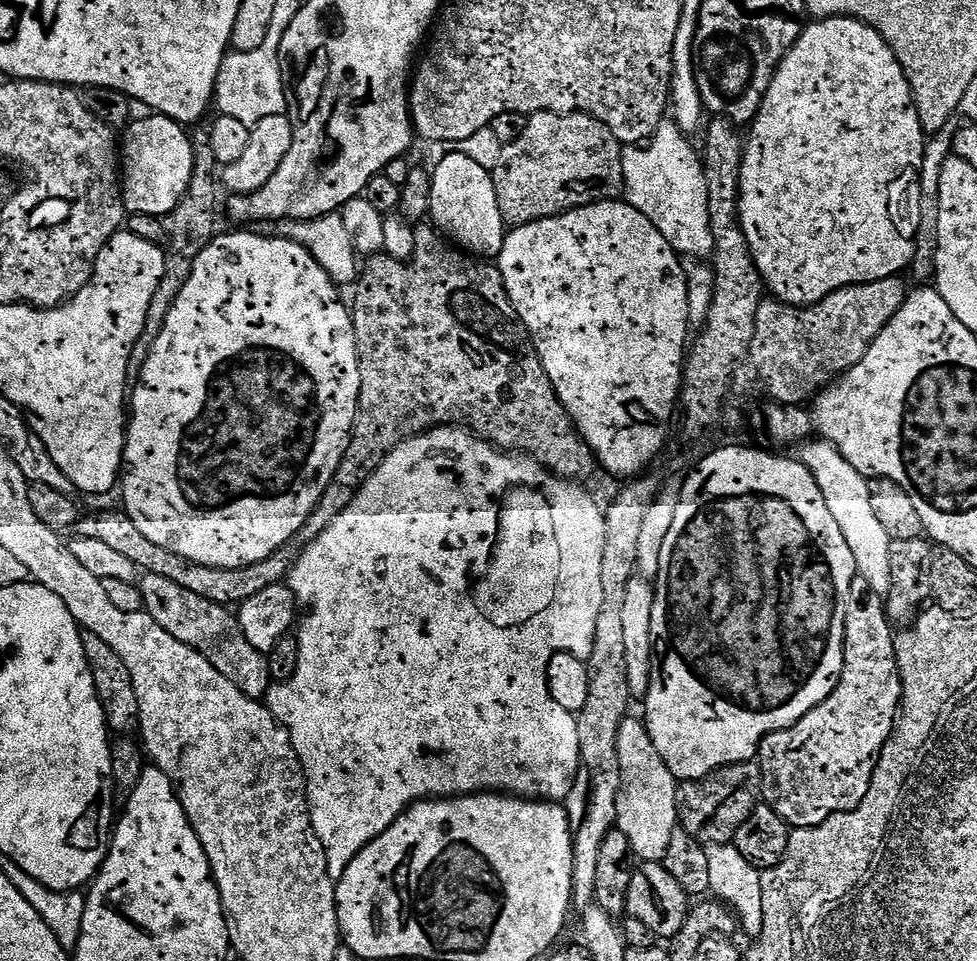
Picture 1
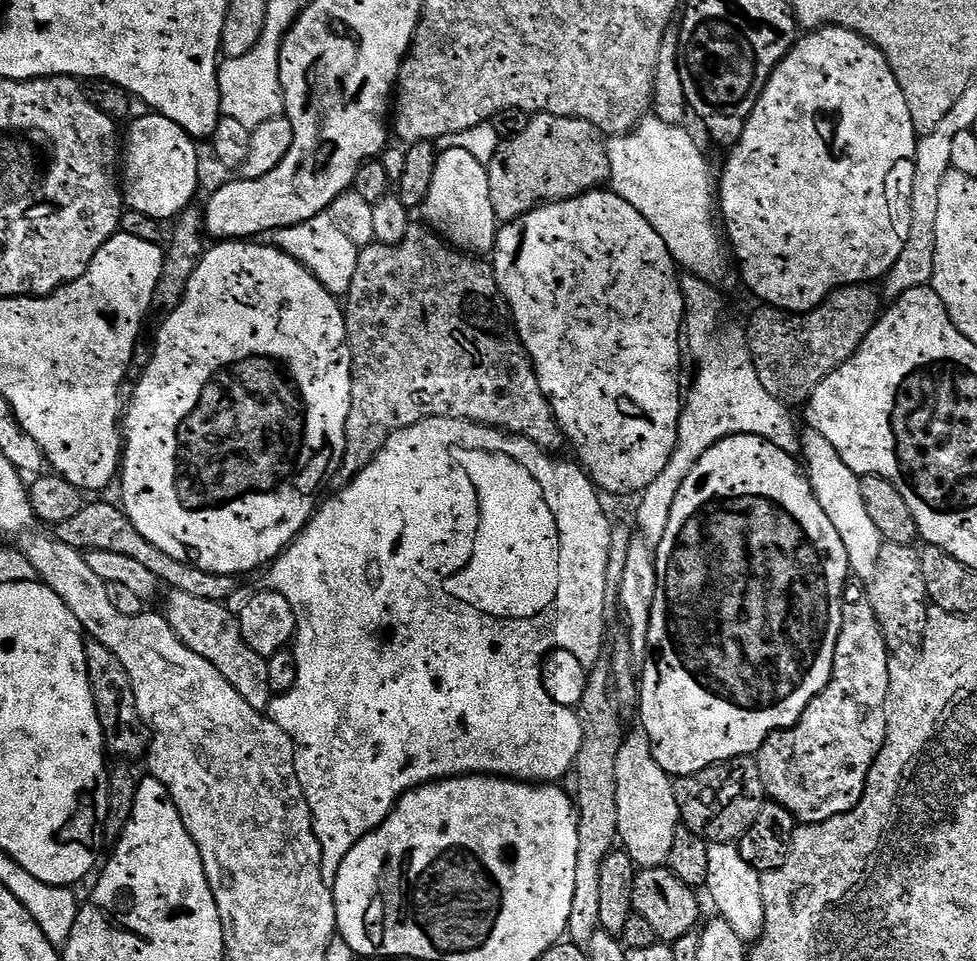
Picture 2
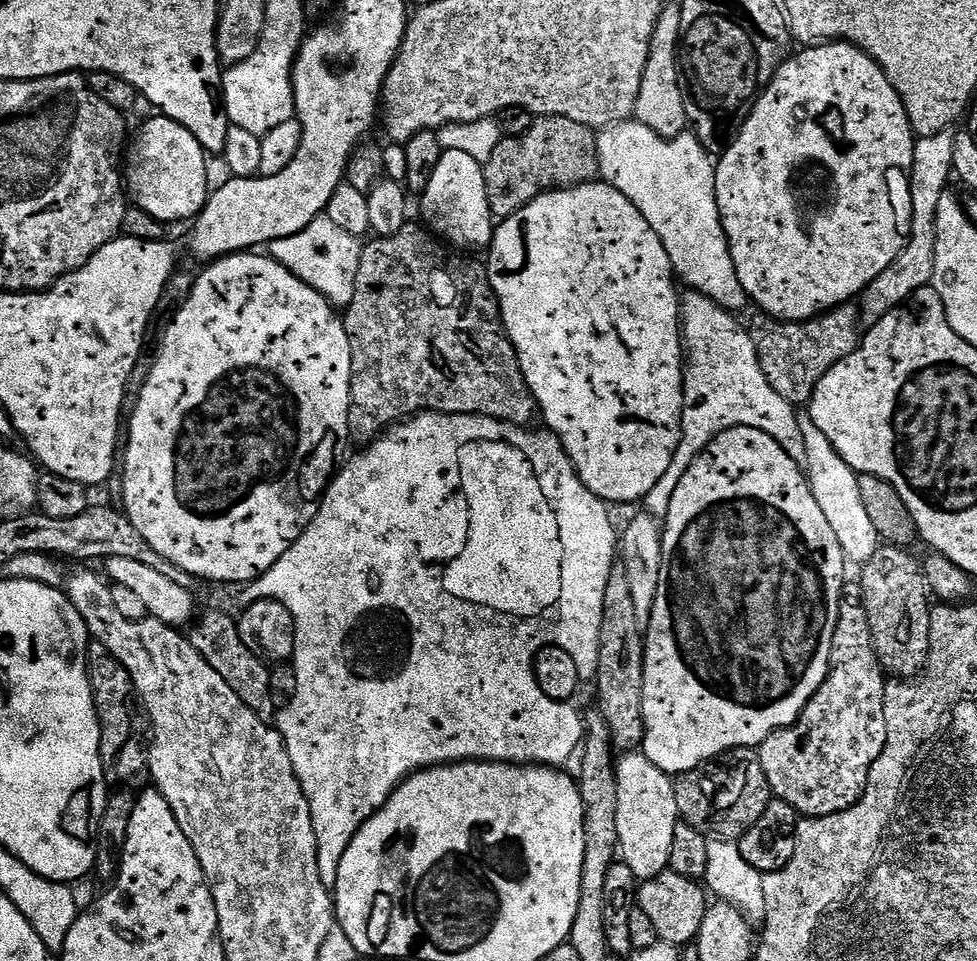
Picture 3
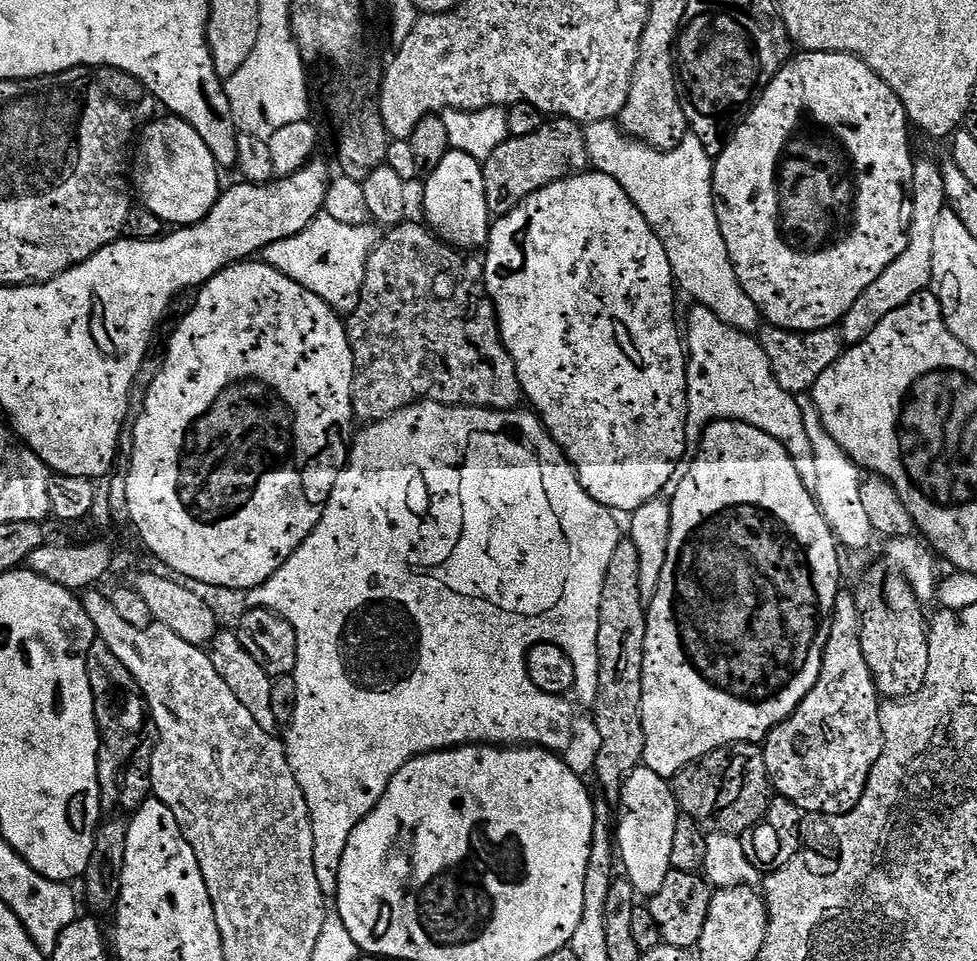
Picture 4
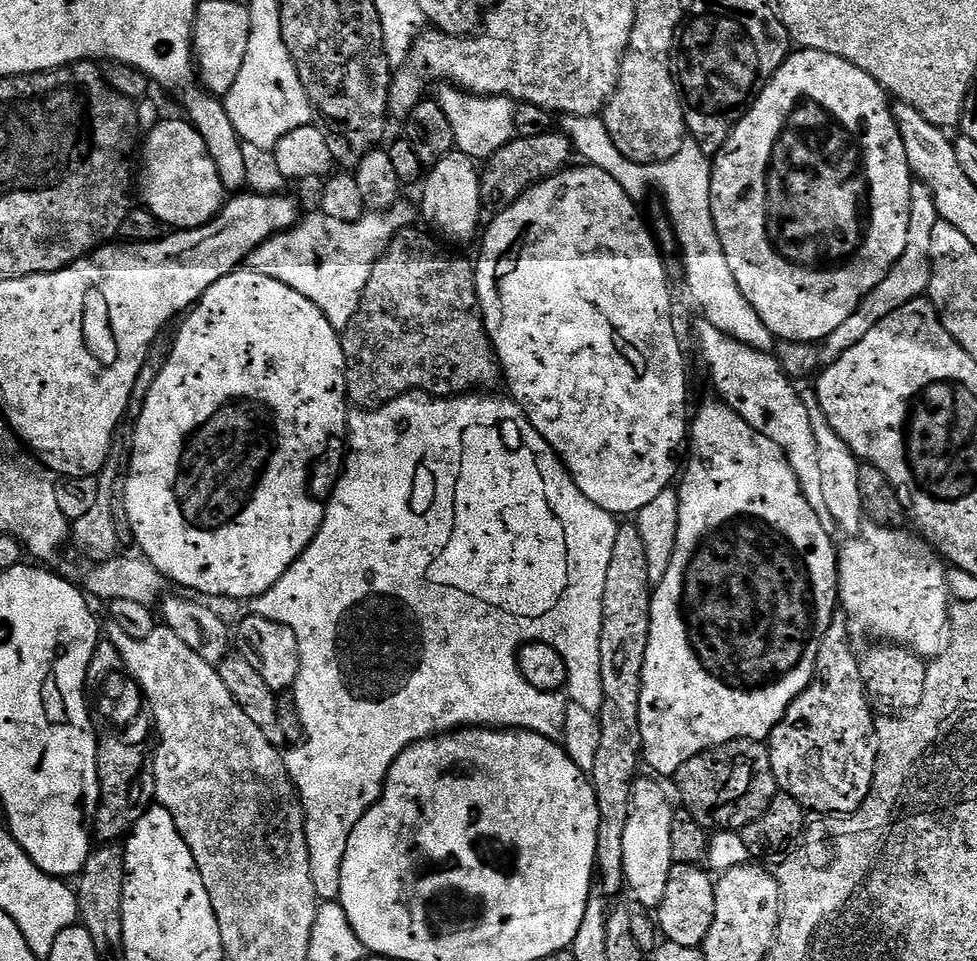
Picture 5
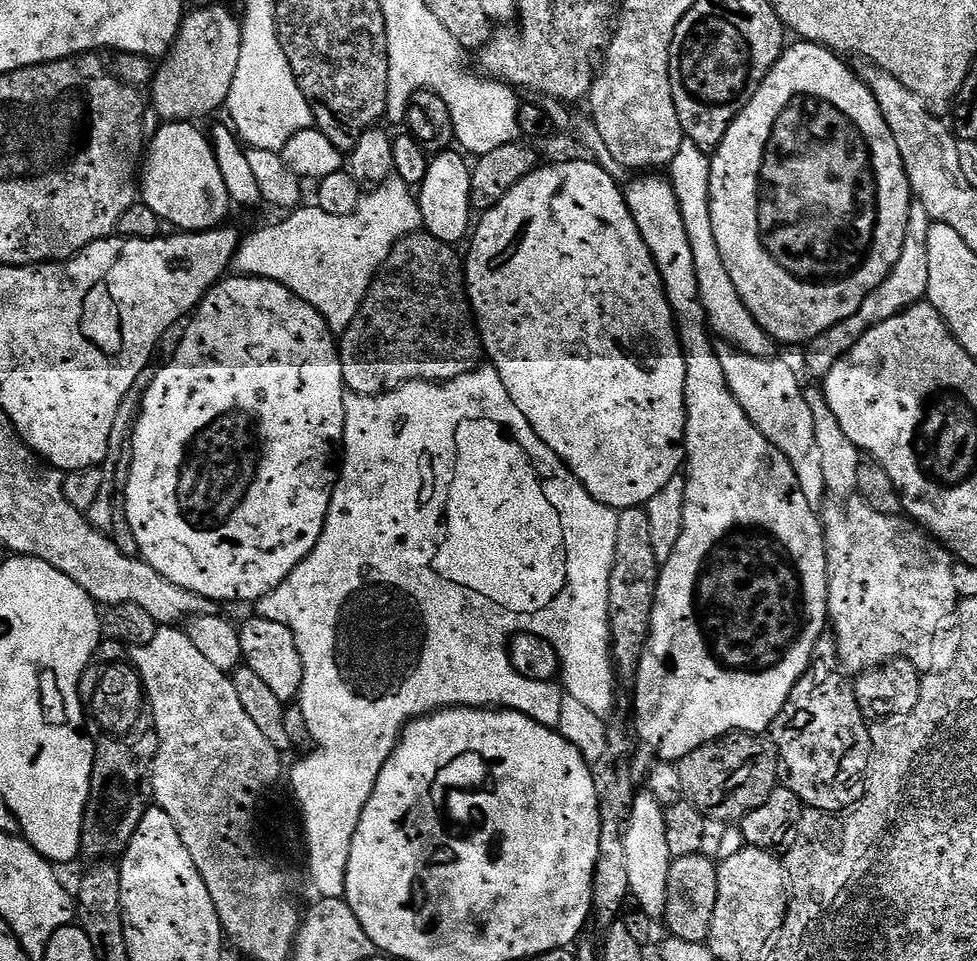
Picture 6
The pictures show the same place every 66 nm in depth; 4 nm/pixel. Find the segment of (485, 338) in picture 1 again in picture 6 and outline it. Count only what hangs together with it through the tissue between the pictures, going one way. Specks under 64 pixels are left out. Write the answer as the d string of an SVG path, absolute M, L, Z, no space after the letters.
M426 231L411 232L409 236L404 236L392 248L392 252L386 258L384 267L376 273L376 279L368 287L368 292L364 295L362 306L358 314L354 314L354 322L342 333L338 340L340 349L340 361L342 362L342 378L344 387L348 392L353 392L359 396L381 396L387 392L393 392L395 388L401 388L403 384L409 384L415 380L435 380L443 382L454 380L472 372L482 364L482 345L480 333L476 327L475 319L472 315L472 306L468 302L468 290L466 287L466 272L462 267L462 260L456 257L457 249L451 244L443 244L438 238L434 238Z

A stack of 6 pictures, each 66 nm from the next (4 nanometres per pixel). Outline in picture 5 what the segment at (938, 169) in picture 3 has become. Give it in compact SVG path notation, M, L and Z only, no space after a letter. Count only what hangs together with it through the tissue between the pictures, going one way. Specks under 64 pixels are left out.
M913 183L910 190L910 226L906 230L906 250L902 250L902 258L894 262L890 274L886 274L886 278L882 278L882 282L878 282L878 286L874 286L874 290L862 298L858 310L854 310L854 314L850 314L850 318L846 318L846 322L842 322L842 326L838 326L838 330L834 330L834 334L830 334L819 345L820 358L825 365L834 363L839 356L846 354L850 346L858 346L858 342L862 342L862 338L866 338L866 334L870 334L870 330L882 322L882 318L890 318L894 310L902 310L906 302L919 300L927 293L932 277L930 242L934 226L940 219L934 206L934 194L930 194L924 184Z

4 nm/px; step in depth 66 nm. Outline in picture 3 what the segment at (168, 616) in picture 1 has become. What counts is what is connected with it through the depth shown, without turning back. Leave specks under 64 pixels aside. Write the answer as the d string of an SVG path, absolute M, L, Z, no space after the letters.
M211 610L205 613L204 617L201 615L195 621L191 629L193 632L190 632L194 650L198 650L204 661L214 666L218 674L222 674L222 682L226 682L226 686L230 686L230 690L234 690L234 694L238 694L238 698L242 698L242 702L250 706L254 714L258 714L258 718L271 721L277 715L278 708L270 698L269 665L258 659L250 650L246 650L246 642L242 642L239 623L233 617Z

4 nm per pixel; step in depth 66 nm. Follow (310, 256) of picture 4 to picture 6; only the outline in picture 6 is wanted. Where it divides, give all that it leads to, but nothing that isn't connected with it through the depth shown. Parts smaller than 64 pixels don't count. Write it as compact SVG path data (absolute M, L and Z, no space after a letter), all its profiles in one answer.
M385 180L369 192L372 193L361 199L358 210L346 218L349 230L364 228L364 236L335 236L342 224L338 214L296 210L285 215L288 217L281 224L260 228L253 236L245 235L231 267L239 275L257 276L286 286L286 290L318 310L333 334L344 333L350 322L354 322L354 314L358 314L368 287L384 267L394 245L411 232L421 231L424 222L419 199L403 181Z

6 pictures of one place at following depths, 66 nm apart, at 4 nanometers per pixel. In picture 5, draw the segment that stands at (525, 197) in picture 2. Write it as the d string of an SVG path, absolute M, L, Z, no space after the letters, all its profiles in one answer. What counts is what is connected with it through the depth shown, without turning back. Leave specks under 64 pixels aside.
M560 130L538 134L538 138L513 138L506 146L502 146L502 150L488 157L480 172L480 203L483 211L488 214L506 211L527 188L532 188L535 184L540 184L546 178L555 176L557 172L569 167L571 160L568 159L573 159L573 156L572 141Z

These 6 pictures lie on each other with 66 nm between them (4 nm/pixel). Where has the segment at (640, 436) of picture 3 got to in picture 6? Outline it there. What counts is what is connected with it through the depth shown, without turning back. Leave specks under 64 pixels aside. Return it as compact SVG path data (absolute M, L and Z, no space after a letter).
M591 159L566 162L565 164L545 163L537 166L498 206L487 209L484 216L475 225L471 233L472 249L466 256L466 287L468 302L472 306L472 315L480 333L482 352L490 359L491 367L502 378L514 406L526 414L526 422L534 426L538 438L554 450L554 454L577 476L582 486L598 502L608 508L623 510L647 506L685 467L684 435L686 434L686 362L684 351L680 349L680 334L676 330L676 317L664 293L664 283L660 271L656 268L654 258L642 238L638 234L638 226L624 201L624 192L618 185L617 177L606 174L599 163Z

